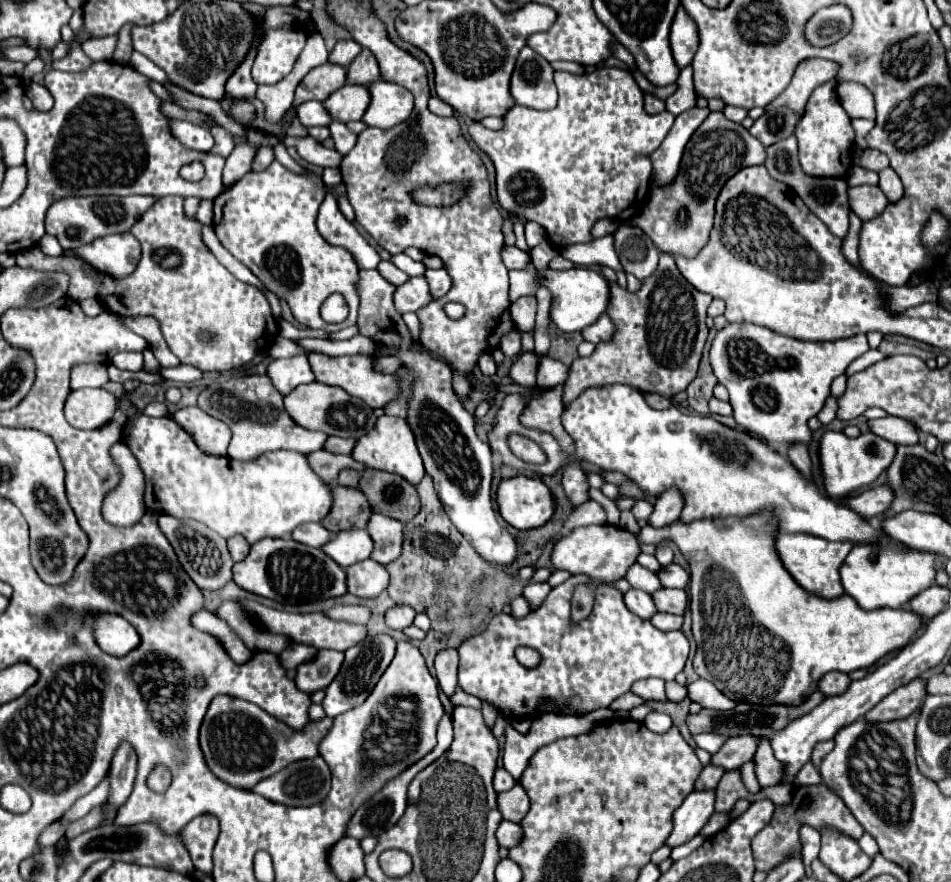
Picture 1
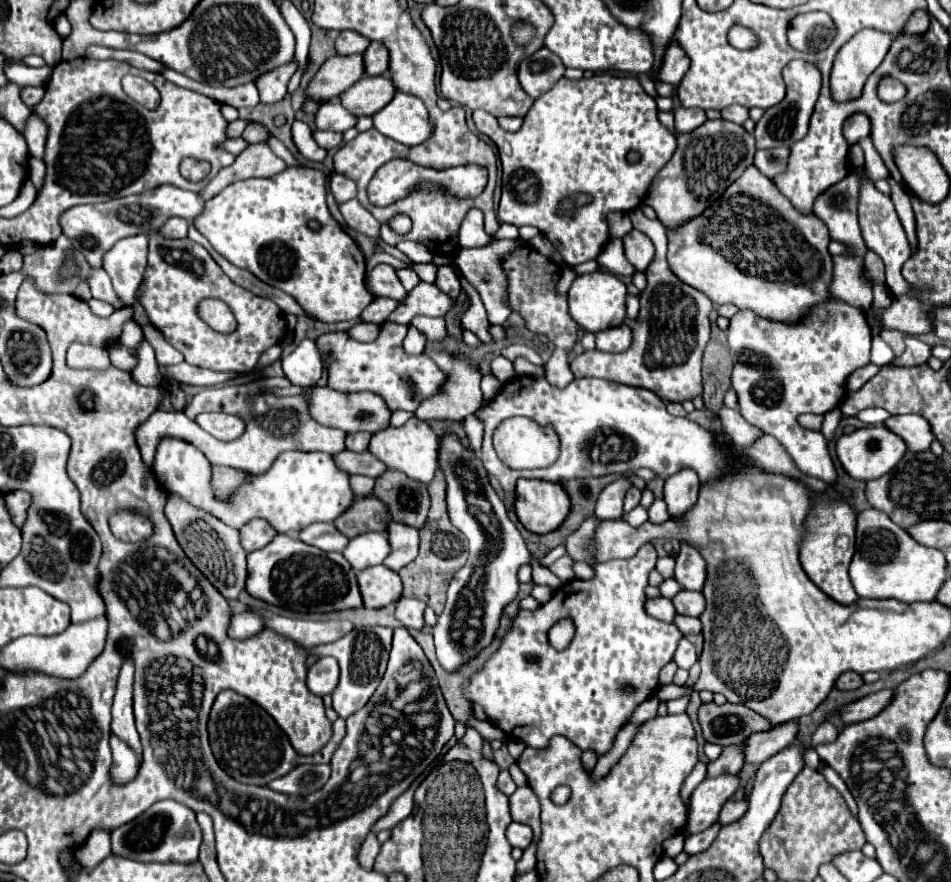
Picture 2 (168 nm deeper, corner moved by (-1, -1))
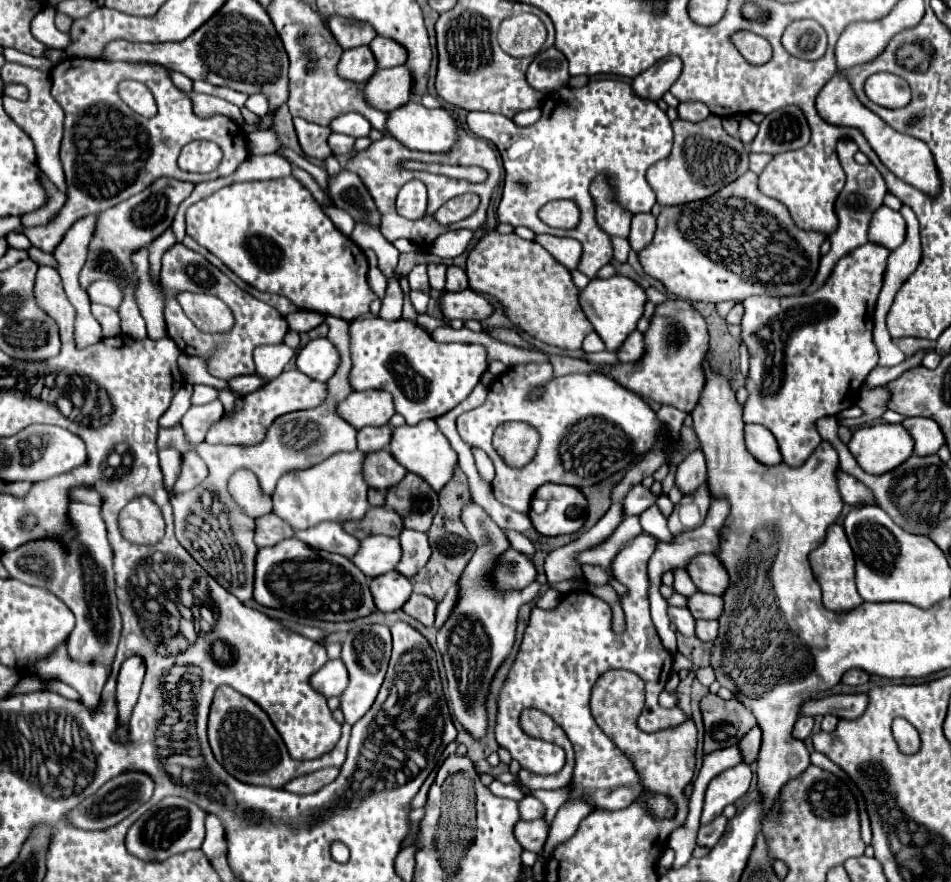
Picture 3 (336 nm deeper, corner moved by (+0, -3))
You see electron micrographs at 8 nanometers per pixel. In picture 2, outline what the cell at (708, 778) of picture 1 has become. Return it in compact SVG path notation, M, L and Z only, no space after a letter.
M741 745L725 747L721 757L715 761L709 761L707 765L707 777L719 777L719 775L737 775L743 767L743 753Z

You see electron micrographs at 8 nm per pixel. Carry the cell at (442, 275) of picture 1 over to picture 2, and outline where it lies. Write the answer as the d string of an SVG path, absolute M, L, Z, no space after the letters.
M441 265L441 267L437 269L435 285L437 285L445 295L449 295L451 299L457 299L457 297L459 297L459 293L461 293L459 279L457 279L455 271L453 271L449 265Z

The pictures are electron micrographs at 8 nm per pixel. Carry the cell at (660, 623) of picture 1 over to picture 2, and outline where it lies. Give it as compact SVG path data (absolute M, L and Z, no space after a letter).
M677 615L673 619L675 627L683 633L683 635L689 635L689 633L699 633L701 631L701 621L697 617L685 617L685 615Z

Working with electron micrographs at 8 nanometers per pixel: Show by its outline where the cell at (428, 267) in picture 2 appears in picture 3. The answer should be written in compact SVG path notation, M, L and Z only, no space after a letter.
M428 265L428 277L430 277L430 287L442 291L446 283L446 265Z

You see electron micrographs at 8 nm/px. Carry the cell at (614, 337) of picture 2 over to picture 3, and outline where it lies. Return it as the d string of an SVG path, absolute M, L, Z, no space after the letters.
M632 331L632 335L628 335L628 339L624 341L624 347L620 347L620 353L616 353L620 357L622 363L638 363L646 353L646 343L644 343L644 335L640 331Z

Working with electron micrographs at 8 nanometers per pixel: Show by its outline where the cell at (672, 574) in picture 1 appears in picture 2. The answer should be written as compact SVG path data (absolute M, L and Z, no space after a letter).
M681 545L681 553L677 557L673 579L689 591L701 591L701 585L705 583L705 561L697 553L697 549L689 545Z

